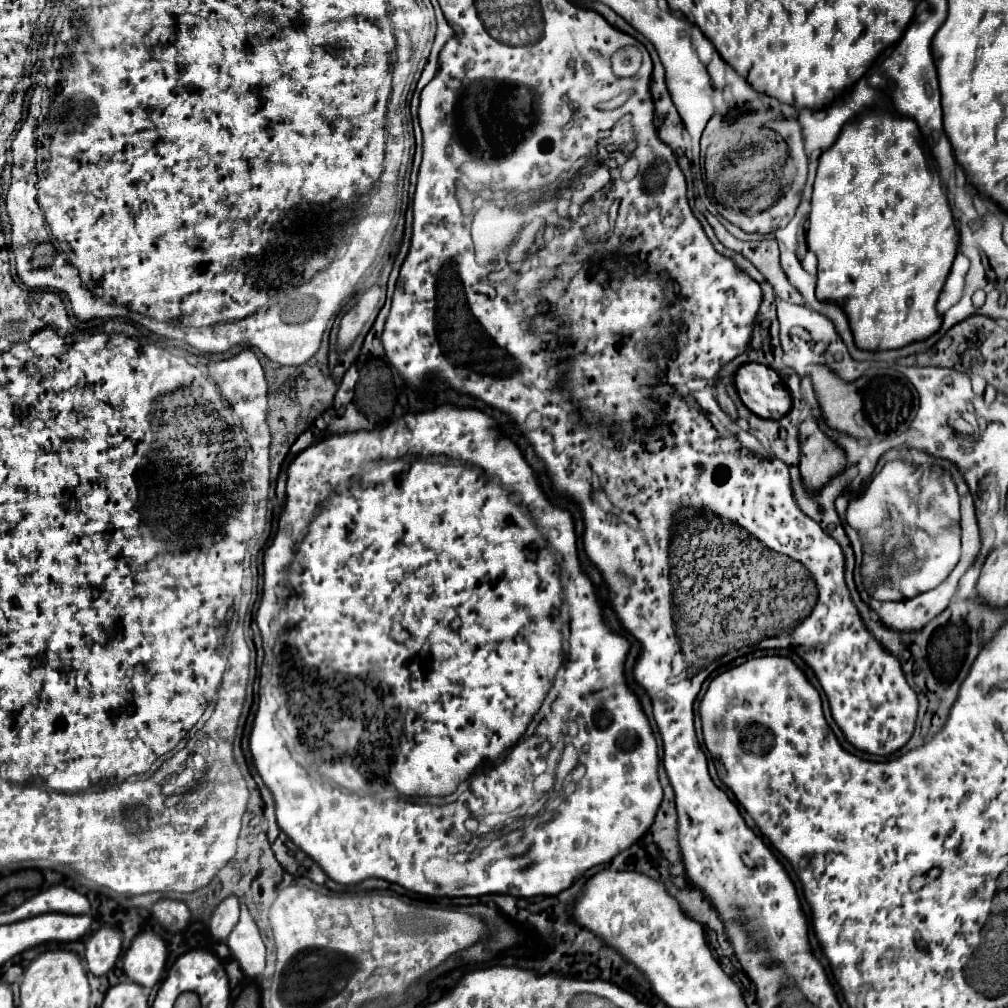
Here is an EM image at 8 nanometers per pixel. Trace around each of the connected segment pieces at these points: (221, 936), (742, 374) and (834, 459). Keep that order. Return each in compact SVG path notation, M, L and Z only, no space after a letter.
M228 896L212 914L212 920L210 920L210 934L220 940L220 942L226 942L228 940L228 934L232 932L232 926L236 926L238 922L238 916L240 916L240 904L238 904L238 898L236 896Z
M744 364L734 374L734 384L740 400L760 418L778 420L792 406L790 392L776 370L764 364Z
M808 418L798 430L800 442L800 476L808 490L820 490L824 482L846 468L844 452L818 428L814 418Z

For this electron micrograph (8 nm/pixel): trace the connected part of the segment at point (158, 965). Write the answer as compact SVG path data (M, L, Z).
M140 932L124 954L124 972L138 986L152 988L164 972L166 946L154 932Z

